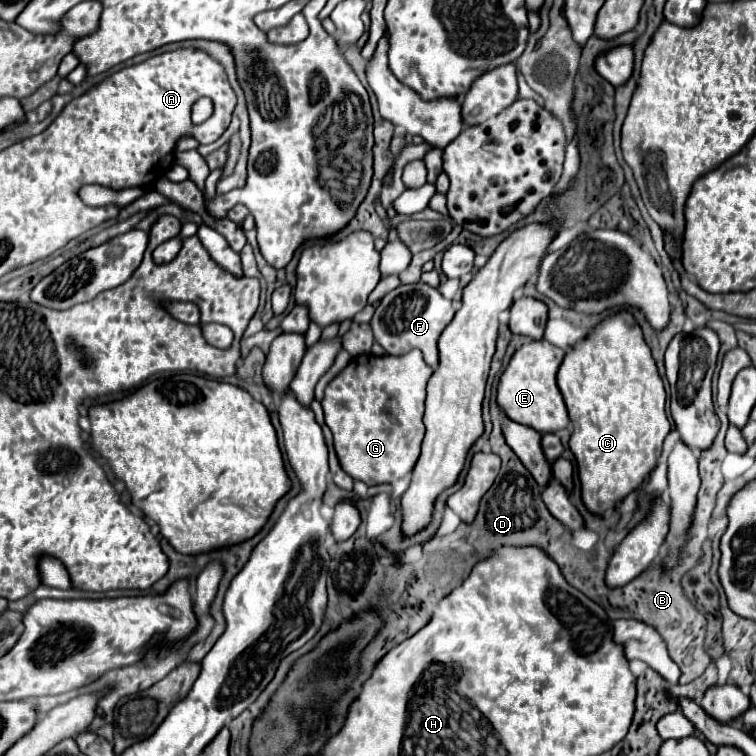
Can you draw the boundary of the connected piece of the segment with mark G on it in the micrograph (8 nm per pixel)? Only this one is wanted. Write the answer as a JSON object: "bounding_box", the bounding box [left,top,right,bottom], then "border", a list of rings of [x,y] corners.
{"bounding_box":[322,350,434,486],"border":[[[410,350],[402,356],[374,356],[360,354],[350,360],[350,364],[326,386],[322,408],[324,420],[334,436],[334,450],[338,454],[342,470],[354,480],[362,480],[368,486],[390,484],[404,478],[416,464],[420,456],[420,444],[424,438],[424,400],[426,384],[434,370],[422,360],[420,350]]]}

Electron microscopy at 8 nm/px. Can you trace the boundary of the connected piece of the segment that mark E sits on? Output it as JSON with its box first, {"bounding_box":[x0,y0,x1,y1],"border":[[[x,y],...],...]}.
{"bounding_box":[498,340,570,434],"border":[[[530,340],[514,352],[498,384],[498,404],[502,406],[502,410],[510,420],[526,424],[538,430],[540,434],[558,432],[570,424],[562,394],[556,386],[556,372],[562,360],[564,360],[564,350],[552,346],[546,340]]]}

